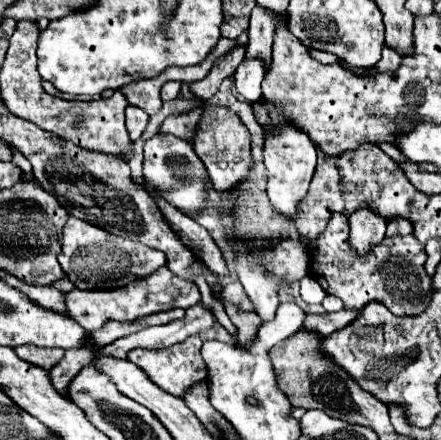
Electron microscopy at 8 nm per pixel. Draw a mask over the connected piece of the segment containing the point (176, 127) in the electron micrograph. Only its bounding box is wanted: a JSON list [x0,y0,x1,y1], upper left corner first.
[160,107,202,141]

